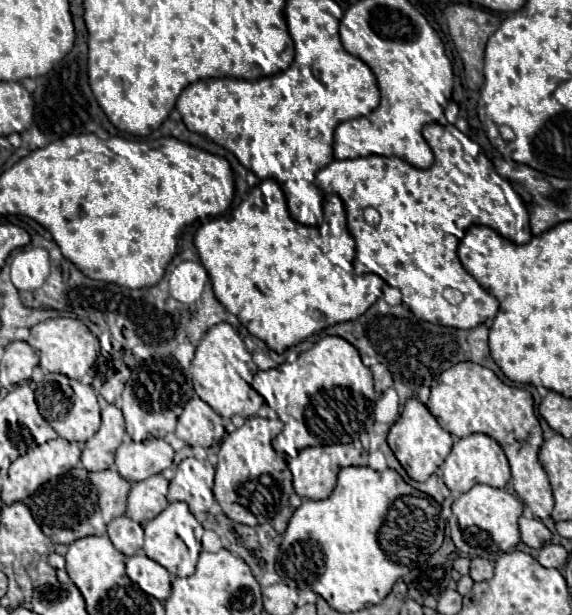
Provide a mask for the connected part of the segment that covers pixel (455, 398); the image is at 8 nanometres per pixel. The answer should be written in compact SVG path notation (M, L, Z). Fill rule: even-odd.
M460 362L440 374L440 378L432 386L432 394L426 406L438 420L438 424L452 436L464 438L482 432L494 438L502 446L510 462L514 490L520 500L528 504L538 518L544 520L550 516L554 498L548 476L538 462L538 450L544 442L542 426L534 414L534 400L528 390L504 384L492 370L480 364Z

